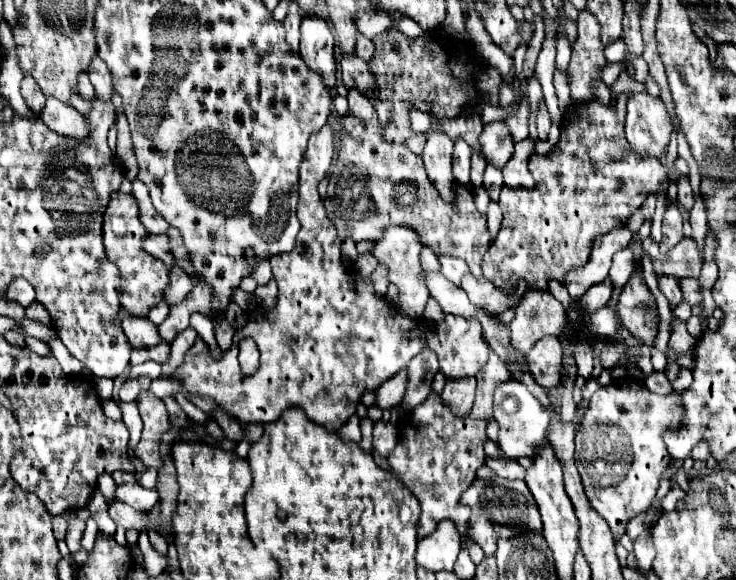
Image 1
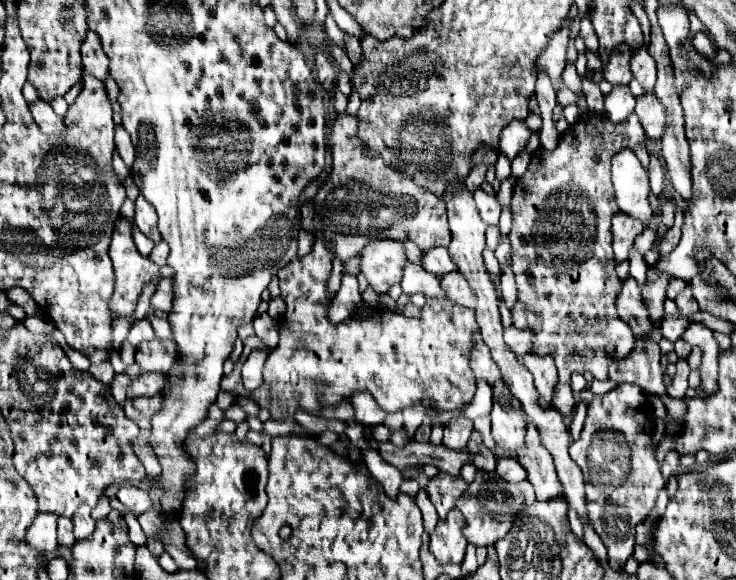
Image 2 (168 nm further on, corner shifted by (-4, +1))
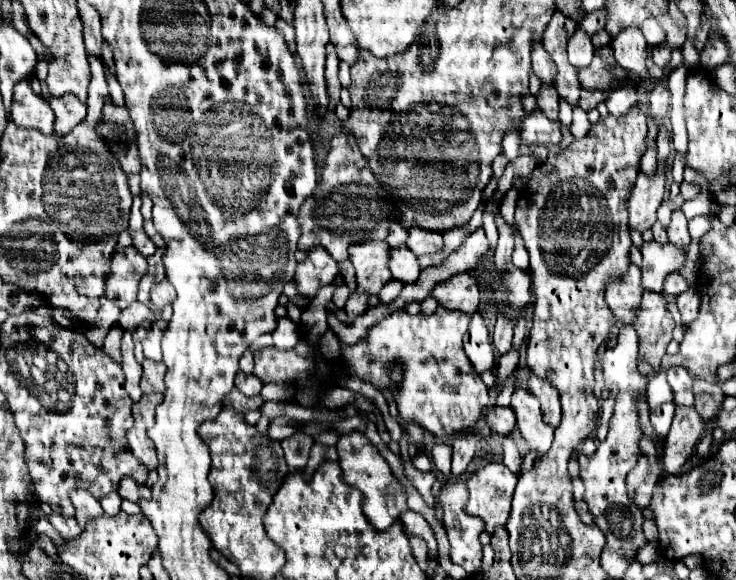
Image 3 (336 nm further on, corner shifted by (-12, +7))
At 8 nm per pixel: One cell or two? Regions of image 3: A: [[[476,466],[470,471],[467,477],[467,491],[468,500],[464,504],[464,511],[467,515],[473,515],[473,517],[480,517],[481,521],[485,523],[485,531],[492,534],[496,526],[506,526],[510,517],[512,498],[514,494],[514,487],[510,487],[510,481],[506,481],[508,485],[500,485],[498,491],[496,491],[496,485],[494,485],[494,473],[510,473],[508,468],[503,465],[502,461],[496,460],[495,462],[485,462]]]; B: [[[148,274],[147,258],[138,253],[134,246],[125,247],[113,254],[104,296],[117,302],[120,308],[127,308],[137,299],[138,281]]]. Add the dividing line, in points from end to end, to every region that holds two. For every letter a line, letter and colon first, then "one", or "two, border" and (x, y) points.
A: one
B: one

